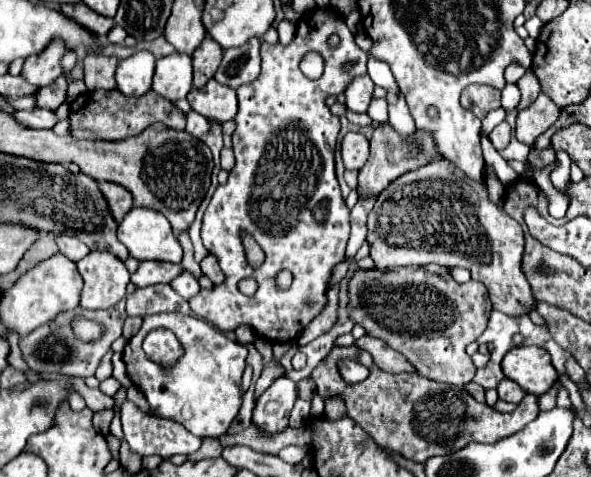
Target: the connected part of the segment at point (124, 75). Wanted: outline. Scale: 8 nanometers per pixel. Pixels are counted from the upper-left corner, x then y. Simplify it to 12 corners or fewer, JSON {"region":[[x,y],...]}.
{"region":[[137,52],[119,60],[115,80],[123,96],[151,88],[155,58]]}

